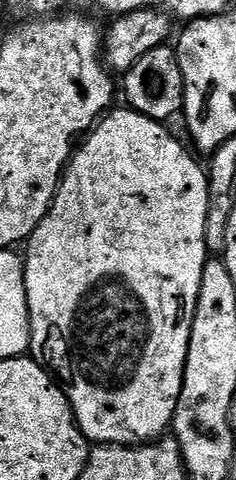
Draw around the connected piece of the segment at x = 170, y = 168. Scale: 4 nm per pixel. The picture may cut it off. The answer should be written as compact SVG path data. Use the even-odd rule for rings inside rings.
M131 108L116 109L109 109L108 113L101 117L68 159L64 177L61 178L60 186L56 190L56 199L52 202L47 216L38 224L38 228L26 243L28 254L26 253L24 258L24 279L32 329L31 357L64 387L76 423L80 425L84 437L89 443L102 446L138 446L155 442L171 427L176 416L184 383L190 332L202 288L202 272L204 263L210 258L210 251L204 239L208 215L208 176L205 167L196 163L197 155L187 145L184 147L167 130L169 127L165 123L156 122L150 116L139 114Z

